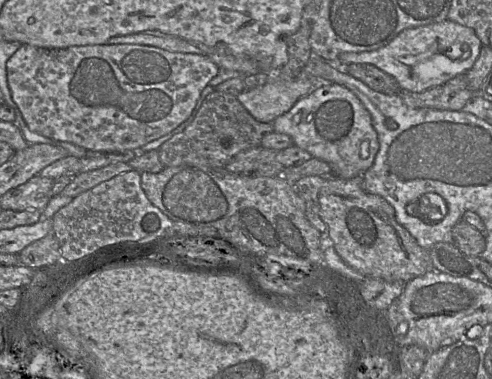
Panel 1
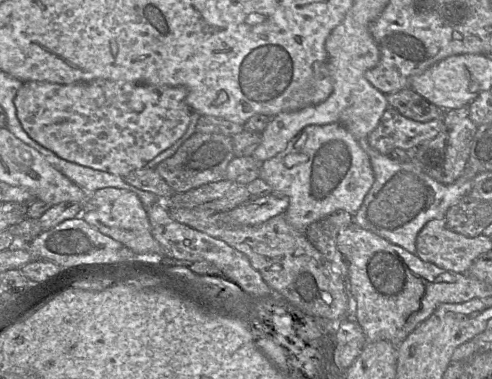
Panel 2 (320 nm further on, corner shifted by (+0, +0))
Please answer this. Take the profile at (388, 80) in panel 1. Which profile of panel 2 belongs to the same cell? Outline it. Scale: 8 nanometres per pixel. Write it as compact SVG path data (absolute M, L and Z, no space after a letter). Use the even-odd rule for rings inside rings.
M410 88L386 95L388 105L406 118L418 122L444 119L446 110L429 102Z

